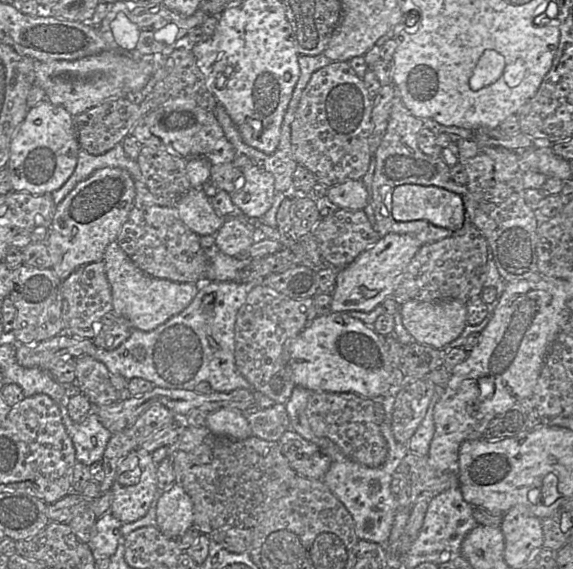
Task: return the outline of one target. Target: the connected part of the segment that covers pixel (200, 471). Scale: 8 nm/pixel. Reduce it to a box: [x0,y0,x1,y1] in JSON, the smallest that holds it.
[168,424,296,535]

